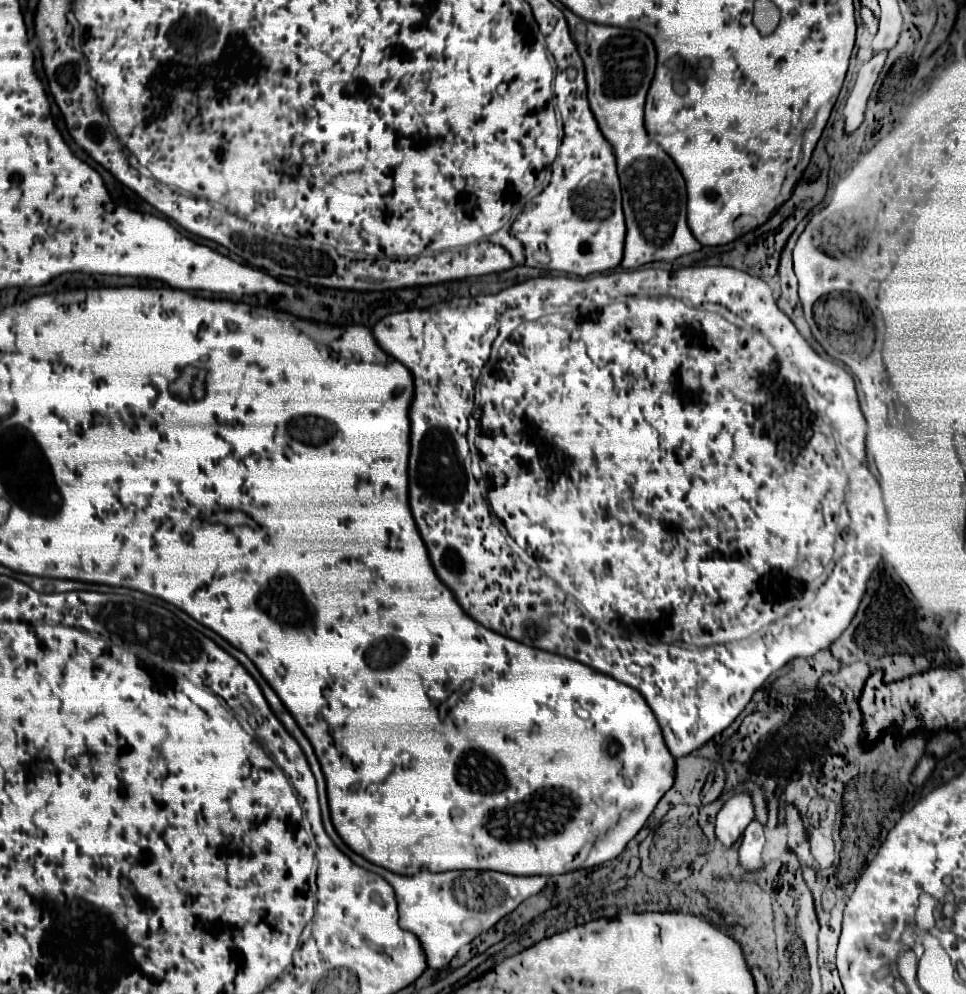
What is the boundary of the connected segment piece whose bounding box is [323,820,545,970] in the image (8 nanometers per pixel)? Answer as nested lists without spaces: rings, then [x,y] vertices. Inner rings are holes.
[[[331,820],[323,822],[331,840],[341,848],[357,866],[371,870],[383,876],[395,890],[399,904],[399,926],[411,934],[415,934],[425,952],[427,968],[443,968],[451,962],[459,948],[475,940],[481,932],[487,932],[495,926],[503,916],[513,912],[523,900],[537,894],[545,886],[545,876],[511,876],[503,872],[483,872],[483,870],[453,870],[453,872],[419,872],[415,876],[401,876],[381,866],[375,866],[355,854],[335,832]],[[455,888],[455,896],[453,896]]]

